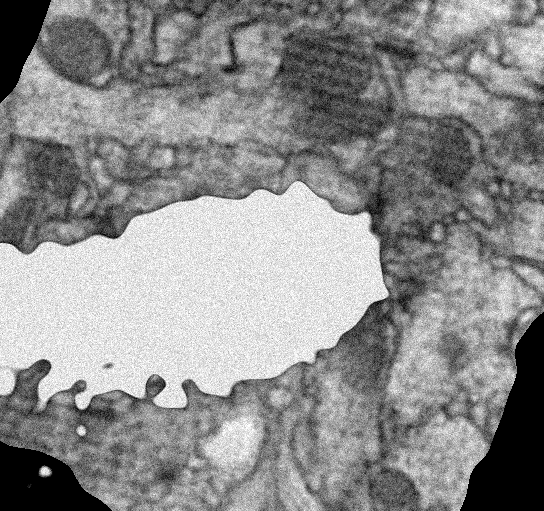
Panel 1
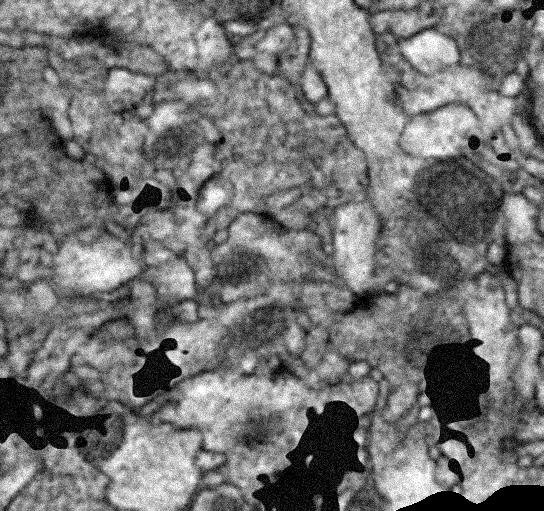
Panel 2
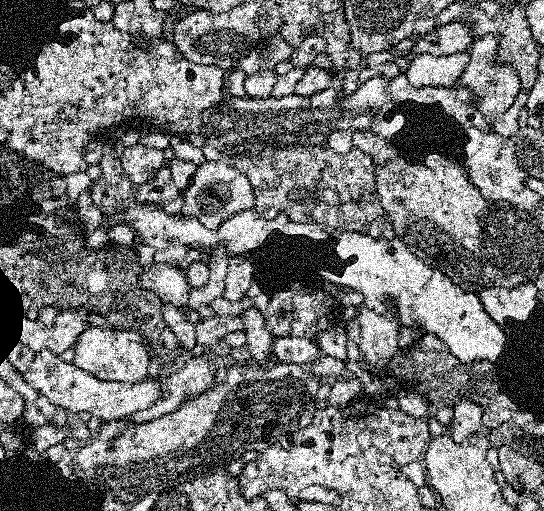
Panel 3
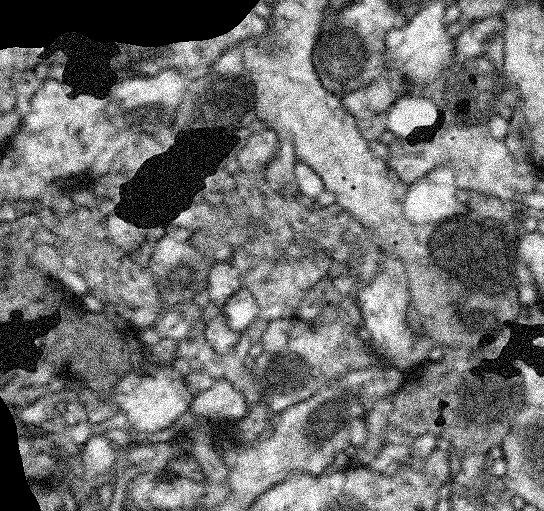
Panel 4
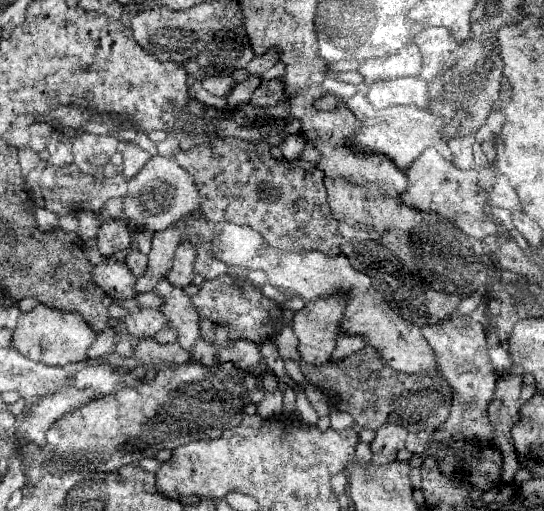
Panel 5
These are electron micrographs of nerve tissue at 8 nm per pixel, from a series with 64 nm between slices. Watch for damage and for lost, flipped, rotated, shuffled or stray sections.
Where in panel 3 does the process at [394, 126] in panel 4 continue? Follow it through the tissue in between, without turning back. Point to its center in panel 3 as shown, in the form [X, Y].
[427, 70]

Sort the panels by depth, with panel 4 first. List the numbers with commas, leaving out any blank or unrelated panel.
4, 2, 1, 5, 3

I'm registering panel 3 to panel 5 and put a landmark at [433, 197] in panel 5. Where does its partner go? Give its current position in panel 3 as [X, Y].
[484, 175]

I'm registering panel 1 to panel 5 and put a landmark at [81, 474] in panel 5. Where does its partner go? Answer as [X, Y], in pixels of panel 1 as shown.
[368, 488]

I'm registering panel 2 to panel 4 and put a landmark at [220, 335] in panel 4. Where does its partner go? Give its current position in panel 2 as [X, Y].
[189, 213]

